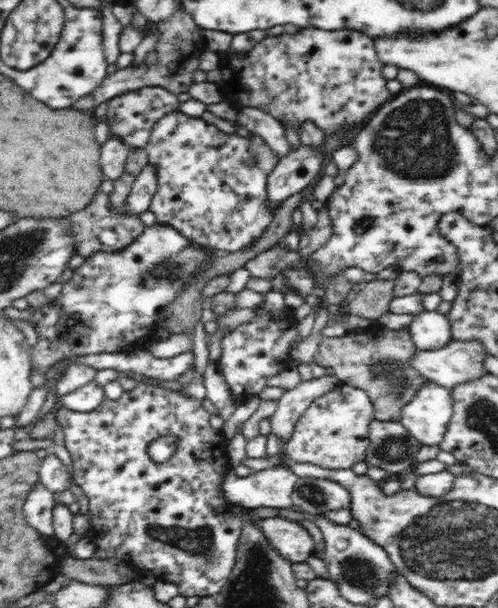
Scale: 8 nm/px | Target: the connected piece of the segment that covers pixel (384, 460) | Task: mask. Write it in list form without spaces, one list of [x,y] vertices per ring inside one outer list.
[[[373,420],[366,464],[383,468],[392,475],[403,472],[415,464],[415,454],[422,445],[411,437],[400,422]]]

